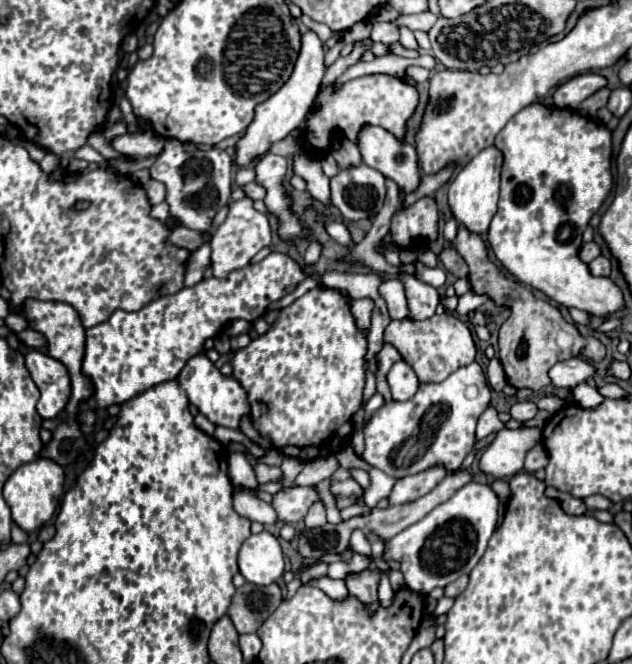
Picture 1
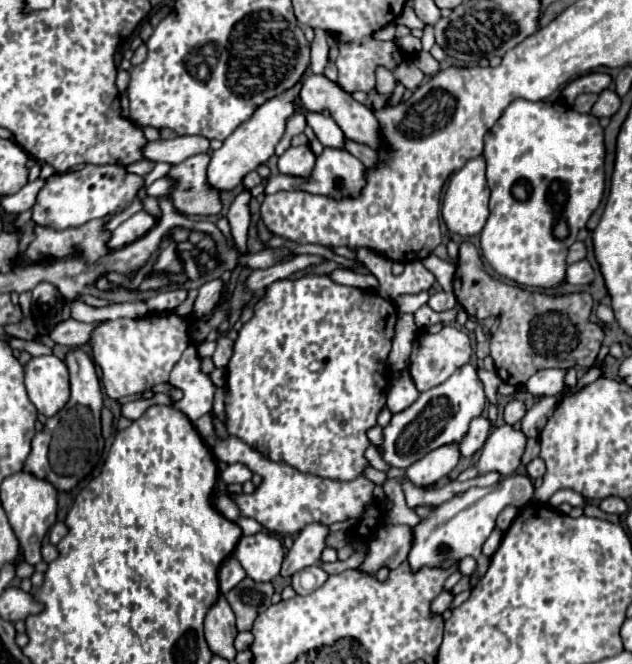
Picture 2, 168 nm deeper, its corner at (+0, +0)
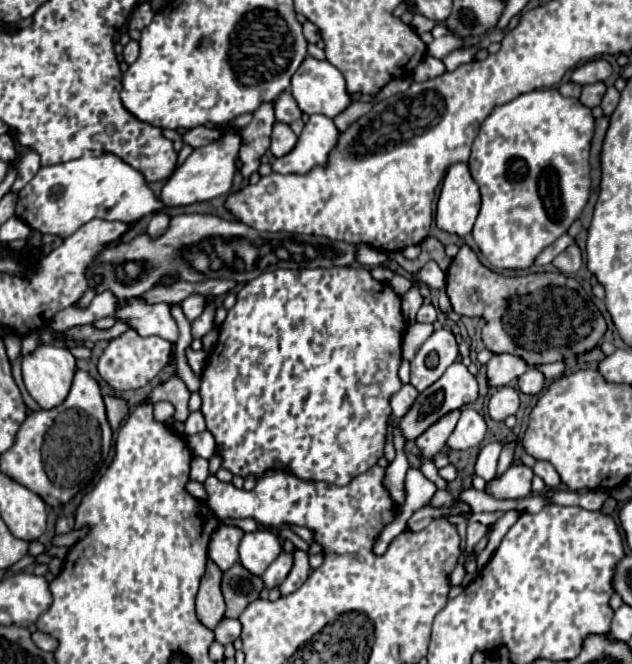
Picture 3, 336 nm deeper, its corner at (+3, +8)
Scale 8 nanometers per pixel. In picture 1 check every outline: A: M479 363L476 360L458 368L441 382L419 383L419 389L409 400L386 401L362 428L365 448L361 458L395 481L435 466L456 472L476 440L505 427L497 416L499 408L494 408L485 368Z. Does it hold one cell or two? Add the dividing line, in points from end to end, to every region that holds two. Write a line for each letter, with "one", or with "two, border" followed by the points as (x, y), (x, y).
A: two, border (492, 404), (477, 418), (475, 427), (476, 439)

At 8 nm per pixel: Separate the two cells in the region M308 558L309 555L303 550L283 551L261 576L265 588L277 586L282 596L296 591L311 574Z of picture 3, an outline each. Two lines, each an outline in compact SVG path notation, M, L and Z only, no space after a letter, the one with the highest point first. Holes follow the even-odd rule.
M299 549L296 550L293 567L290 569L290 573L286 576L286 579L279 586L282 596L296 591L310 576L312 568L310 567L308 558L309 555L306 552Z
M283 551L278 555L278 558L270 564L266 569L262 577L265 588L272 589L275 586L279 587L282 581L286 579L286 576L290 573L290 569L294 564L295 551L285 552Z

